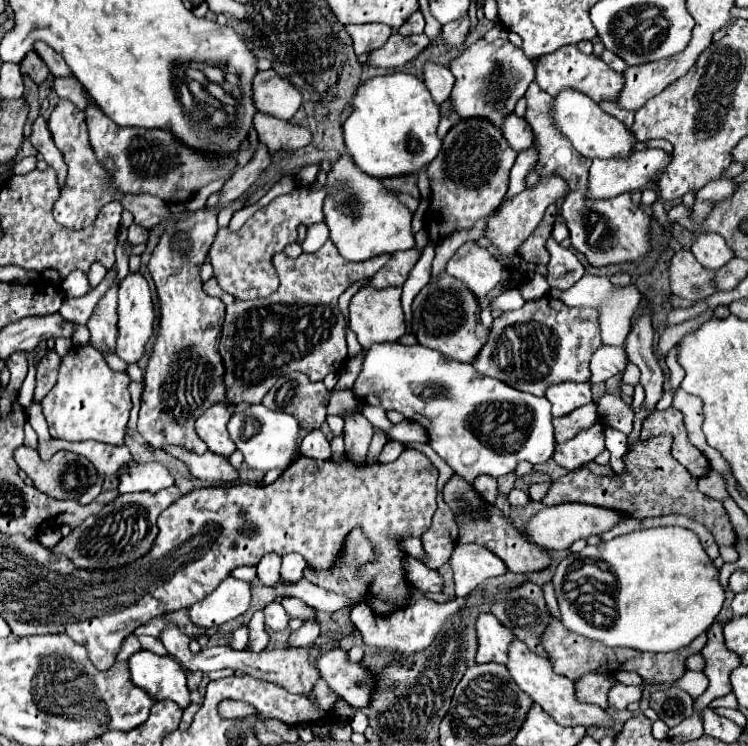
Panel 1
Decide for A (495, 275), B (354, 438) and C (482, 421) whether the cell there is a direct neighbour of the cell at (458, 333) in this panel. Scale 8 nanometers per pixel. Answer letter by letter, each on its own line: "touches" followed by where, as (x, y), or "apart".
A: touches (463, 283)
B: apart
C: touches (443, 354)

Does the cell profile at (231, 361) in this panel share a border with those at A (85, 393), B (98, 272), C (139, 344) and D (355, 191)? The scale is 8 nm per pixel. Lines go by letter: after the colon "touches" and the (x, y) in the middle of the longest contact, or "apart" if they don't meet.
A: apart
B: apart
C: apart
D: touches (351, 260)

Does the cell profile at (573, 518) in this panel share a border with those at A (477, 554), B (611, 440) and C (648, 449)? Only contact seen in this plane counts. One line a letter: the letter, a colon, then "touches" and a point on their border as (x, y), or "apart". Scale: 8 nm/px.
A: apart
B: apart
C: touches (589, 504)

